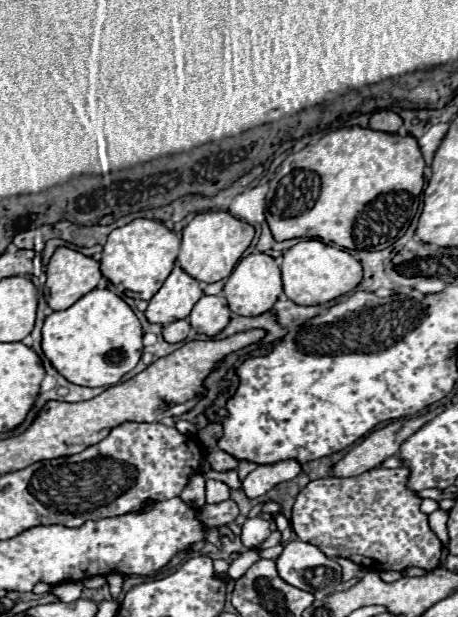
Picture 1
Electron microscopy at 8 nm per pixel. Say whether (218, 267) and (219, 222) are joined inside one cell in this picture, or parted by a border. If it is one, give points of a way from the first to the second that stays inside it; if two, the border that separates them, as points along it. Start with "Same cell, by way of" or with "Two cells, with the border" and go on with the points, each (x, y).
Same cell, by way of (209, 237)

